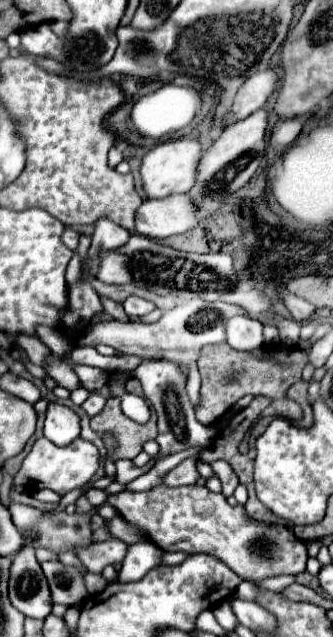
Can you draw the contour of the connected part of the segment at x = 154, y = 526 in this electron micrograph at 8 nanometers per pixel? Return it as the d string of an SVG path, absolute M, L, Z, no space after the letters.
M158 484L146 492L120 492L120 494L112 494L108 496L108 504L116 506L120 516L126 518L128 522L140 526L142 530L148 532L148 536L152 538L152 542L166 550L166 552L188 552L188 554L210 554L222 562L226 562L228 568L232 568L238 576L244 576L252 582L258 582L262 578L270 578L270 576L287 575L286 562L295 564L288 566L290 570L299 571L298 563L307 563L308 553L302 540L298 540L292 530L288 530L286 526L280 524L264 524L264 522L256 522L252 520L244 506L230 506L226 502L224 494L216 494L210 492L206 486L178 486L178 488L170 488L164 484Z

